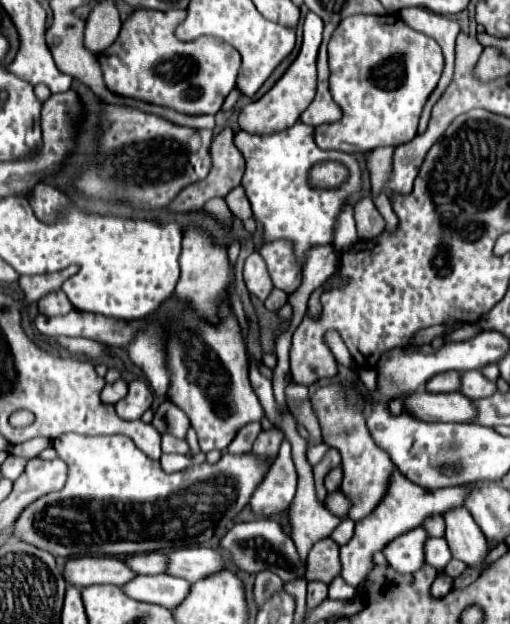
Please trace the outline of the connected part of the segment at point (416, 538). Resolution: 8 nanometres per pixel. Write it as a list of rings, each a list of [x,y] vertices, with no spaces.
[[[423,529],[407,531],[407,535],[399,535],[399,539],[393,539],[387,543],[387,549],[383,549],[383,555],[387,563],[397,569],[399,573],[413,573],[417,571],[425,557],[423,557],[423,543],[427,539],[427,533]]]

